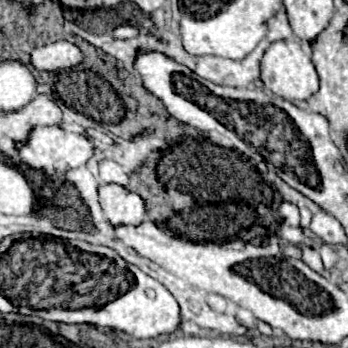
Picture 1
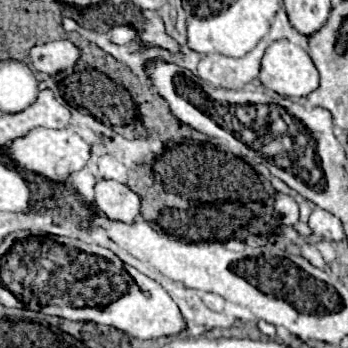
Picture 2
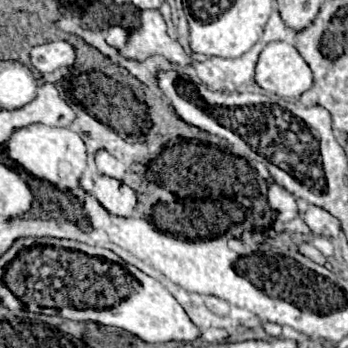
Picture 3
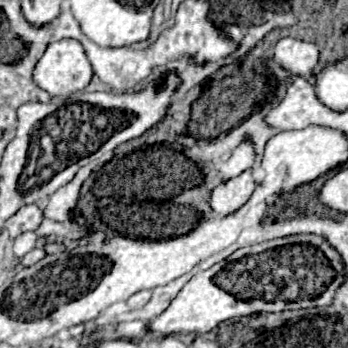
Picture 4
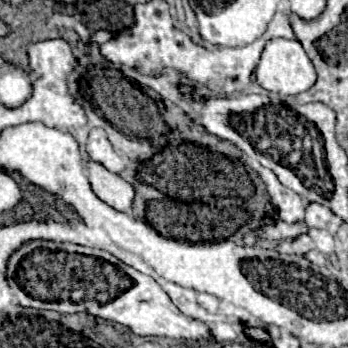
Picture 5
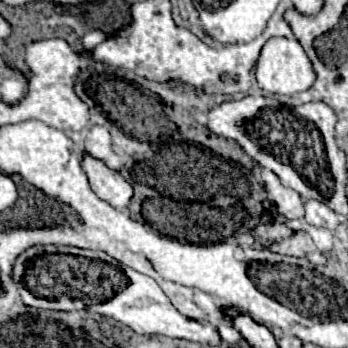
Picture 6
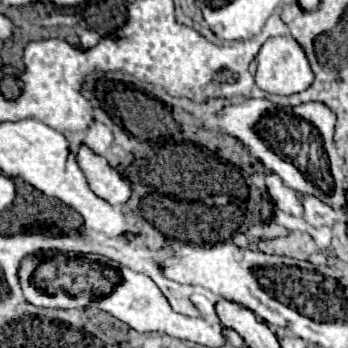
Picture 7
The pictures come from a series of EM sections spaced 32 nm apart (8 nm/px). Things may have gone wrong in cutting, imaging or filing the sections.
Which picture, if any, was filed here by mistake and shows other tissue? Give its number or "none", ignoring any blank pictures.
none

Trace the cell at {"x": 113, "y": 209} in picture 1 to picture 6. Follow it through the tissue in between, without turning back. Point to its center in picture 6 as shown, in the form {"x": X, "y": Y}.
{"x": 109, "y": 185}

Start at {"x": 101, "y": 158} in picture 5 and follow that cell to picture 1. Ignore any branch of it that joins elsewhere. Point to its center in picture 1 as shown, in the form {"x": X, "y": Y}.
{"x": 111, "y": 172}

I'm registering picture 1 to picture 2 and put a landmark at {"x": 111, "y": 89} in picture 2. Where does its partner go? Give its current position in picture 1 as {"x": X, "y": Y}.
{"x": 107, "y": 89}

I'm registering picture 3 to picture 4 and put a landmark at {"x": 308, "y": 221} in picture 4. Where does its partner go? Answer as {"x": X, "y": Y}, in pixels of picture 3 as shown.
{"x": 37, "y": 227}

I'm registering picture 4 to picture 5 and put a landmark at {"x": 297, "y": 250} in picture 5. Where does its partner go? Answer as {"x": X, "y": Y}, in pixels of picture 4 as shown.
{"x": 50, "y": 250}

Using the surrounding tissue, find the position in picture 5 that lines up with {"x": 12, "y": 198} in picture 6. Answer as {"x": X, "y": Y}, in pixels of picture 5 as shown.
{"x": 12, "y": 198}

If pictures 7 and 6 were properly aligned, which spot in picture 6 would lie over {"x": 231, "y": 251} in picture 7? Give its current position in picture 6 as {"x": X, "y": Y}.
{"x": 231, "y": 251}

